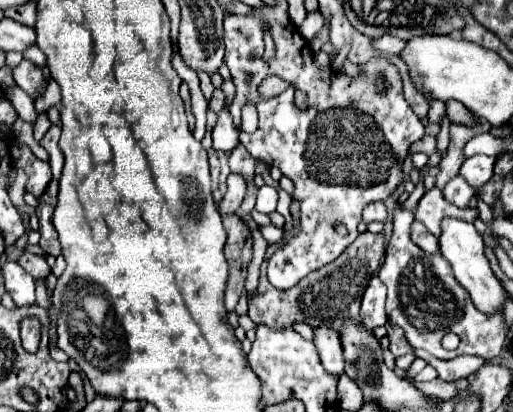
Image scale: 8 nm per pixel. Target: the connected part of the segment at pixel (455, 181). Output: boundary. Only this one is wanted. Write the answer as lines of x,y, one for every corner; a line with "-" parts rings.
462,176
452,178
444,188
444,198
448,202
454,202
456,206
468,206
468,202
472,200
474,194
476,194
476,190
470,188
470,184

